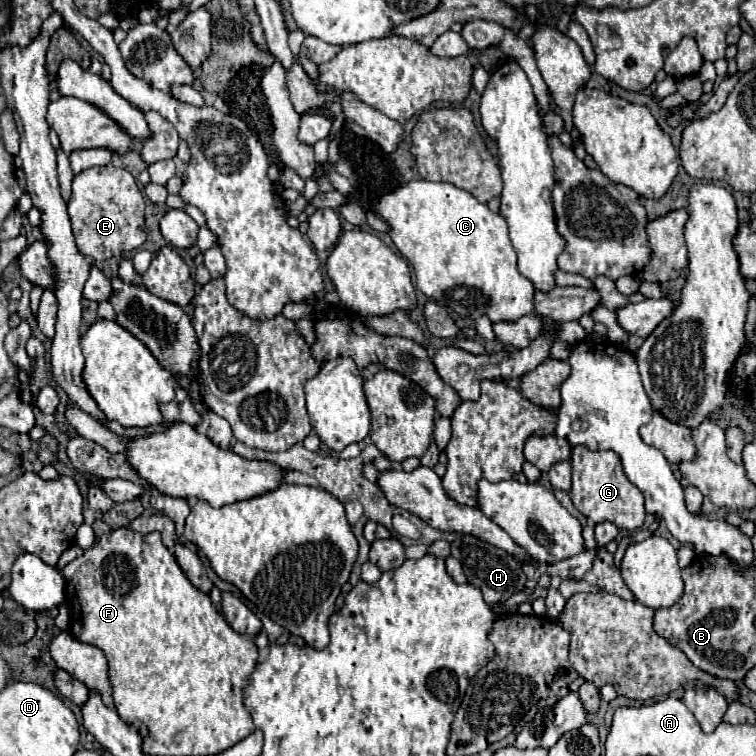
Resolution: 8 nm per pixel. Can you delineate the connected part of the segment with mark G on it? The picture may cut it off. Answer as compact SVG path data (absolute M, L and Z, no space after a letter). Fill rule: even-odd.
M575 446L571 450L571 466L573 466L573 486L571 486L571 500L573 506L593 520L599 522L613 522L619 530L639 530L645 520L645 504L641 490L633 486L625 472L621 458L615 452L591 452L585 446Z

